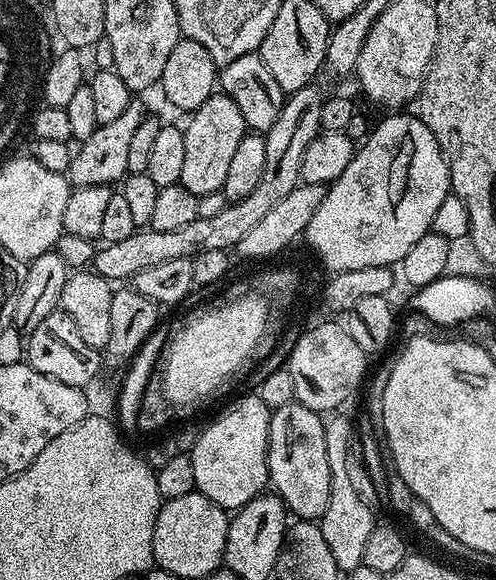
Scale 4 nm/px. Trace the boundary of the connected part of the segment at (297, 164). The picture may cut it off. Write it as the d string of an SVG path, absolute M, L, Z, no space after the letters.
M310 86L292 93L284 101L275 124L264 133L267 162L263 166L263 175L255 185L255 190L251 190L247 198L226 203L222 213L215 214L212 218L197 218L195 222L179 230L155 230L146 226L133 232L131 238L123 238L123 242L111 242L98 247L93 257L92 271L99 273L104 280L125 282L135 277L140 271L159 266L171 259L192 258L203 250L229 252L236 249L239 238L244 238L281 199L287 198L287 194L291 194L291 190L297 188L301 180L303 154L307 146L311 146L318 132L322 131L322 101L323 92L320 92L317 86Z

